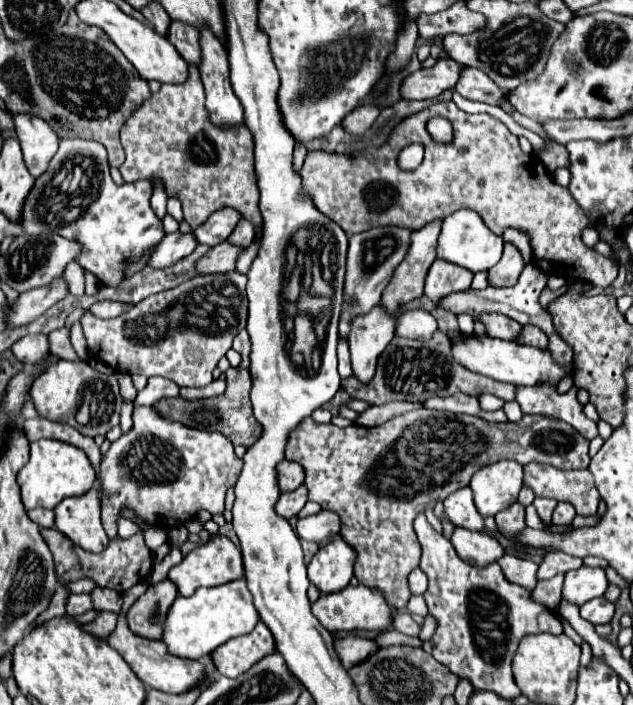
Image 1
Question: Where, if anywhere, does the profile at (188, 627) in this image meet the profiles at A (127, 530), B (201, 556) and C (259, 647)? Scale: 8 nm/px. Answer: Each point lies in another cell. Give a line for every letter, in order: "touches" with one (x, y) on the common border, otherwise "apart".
A: apart
B: touches (210, 586)
C: touches (235, 637)

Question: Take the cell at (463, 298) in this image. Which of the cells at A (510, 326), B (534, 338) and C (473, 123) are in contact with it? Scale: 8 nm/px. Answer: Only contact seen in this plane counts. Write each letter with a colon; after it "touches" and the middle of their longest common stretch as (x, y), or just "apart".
A: touches (501, 314)
B: touches (541, 330)
C: touches (540, 268)

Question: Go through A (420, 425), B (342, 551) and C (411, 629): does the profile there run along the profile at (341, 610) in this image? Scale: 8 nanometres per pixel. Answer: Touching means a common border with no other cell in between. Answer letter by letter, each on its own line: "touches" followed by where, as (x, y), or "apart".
A: touches (380, 593)
B: touches (335, 591)
C: touches (392, 618)

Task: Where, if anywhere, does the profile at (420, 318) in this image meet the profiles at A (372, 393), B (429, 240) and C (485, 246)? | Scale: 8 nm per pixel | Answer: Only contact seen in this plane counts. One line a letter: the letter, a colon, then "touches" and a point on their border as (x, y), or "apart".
A: touches (417, 339)
B: touches (401, 311)
C: apart

